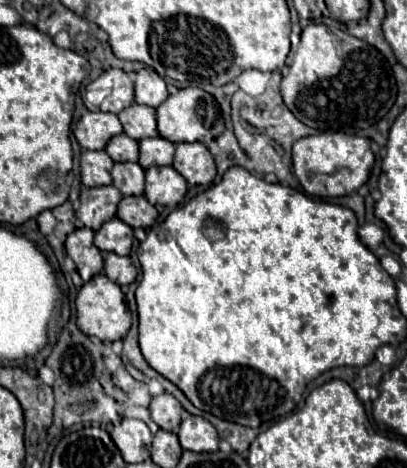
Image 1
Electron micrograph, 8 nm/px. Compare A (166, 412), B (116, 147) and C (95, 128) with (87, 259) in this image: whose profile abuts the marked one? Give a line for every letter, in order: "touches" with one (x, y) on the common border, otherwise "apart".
A: apart
B: apart
C: apart

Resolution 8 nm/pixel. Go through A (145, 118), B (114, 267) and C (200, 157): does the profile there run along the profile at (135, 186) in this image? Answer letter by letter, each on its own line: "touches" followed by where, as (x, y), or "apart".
A: apart
B: apart
C: apart

